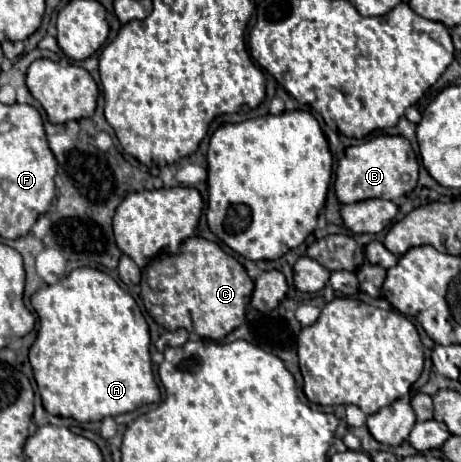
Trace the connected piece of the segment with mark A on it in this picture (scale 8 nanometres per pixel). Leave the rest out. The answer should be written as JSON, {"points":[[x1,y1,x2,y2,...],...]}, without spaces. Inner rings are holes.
{"points":[[76,268,58,284,40,288,32,296,32,306,40,318,40,330,30,348,30,364,46,412,78,422,98,422,106,416,126,414,160,400,160,390,152,374,146,318,136,300,112,276,94,268]]}

